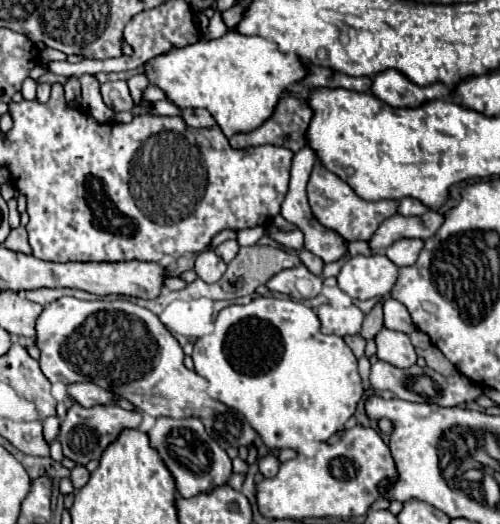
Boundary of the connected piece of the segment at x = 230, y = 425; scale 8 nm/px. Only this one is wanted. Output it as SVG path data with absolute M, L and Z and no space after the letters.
M59 298L47 304L37 318L35 324L35 346L41 352L41 370L49 378L49 382L93 382L101 388L111 390L113 394L133 402L141 412L147 412L153 418L169 416L169 418L199 418L207 430L207 434L217 440L217 444L227 448L239 448L251 444L257 434L245 420L245 416L225 404L213 400L209 396L209 386L205 378L197 372L191 372L183 366L183 350L179 342L171 336L171 332L161 324L161 320L147 308L141 308L129 300L95 300L85 302L77 298Z

